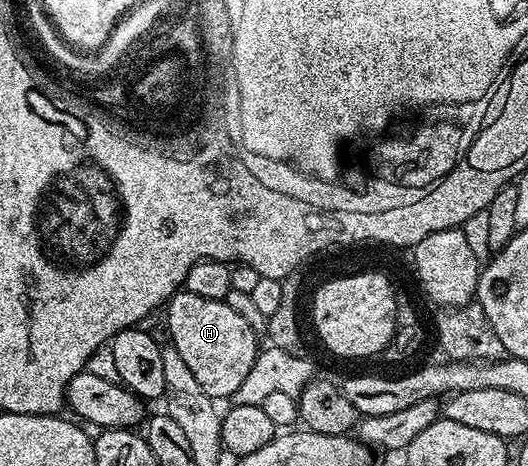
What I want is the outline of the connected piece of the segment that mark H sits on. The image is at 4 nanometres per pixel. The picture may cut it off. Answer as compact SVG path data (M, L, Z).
M178 290L167 302L169 308L169 336L171 347L179 350L183 362L195 374L199 386L208 396L228 398L243 386L243 378L251 374L259 353L259 335L247 324L242 315L235 313L224 300L199 298Z

